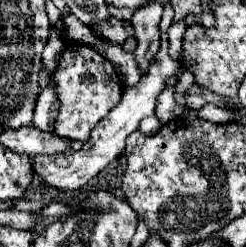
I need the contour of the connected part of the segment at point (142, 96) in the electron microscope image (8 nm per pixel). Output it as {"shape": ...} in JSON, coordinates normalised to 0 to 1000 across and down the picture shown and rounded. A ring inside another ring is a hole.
{"shape":[[[659,130],[650,142],[650,202],[634,211],[634,235],[610,251],[602,291],[577,300],[577,316],[569,316],[569,332],[553,348],[504,364],[496,405],[480,413],[480,429],[463,445],[447,445],[447,462],[390,502],[390,518],[374,526],[374,543],[366,543],[358,575],[333,591],[333,607],[276,615],[276,640],[268,640],[268,615],[163,623],[163,632],[138,640],[138,688],[211,761],[309,769],[309,761],[341,753],[366,721],[382,721],[407,688],[423,688],[463,640],[480,640],[496,623],[520,543],[561,526],[569,486],[593,478],[593,470],[626,470],[626,445],[634,445],[634,421],[642,421],[642,389],[675,356],[675,324],[715,308],[724,291],[732,291],[732,251],[707,243],[683,219],[683,138]]]}

